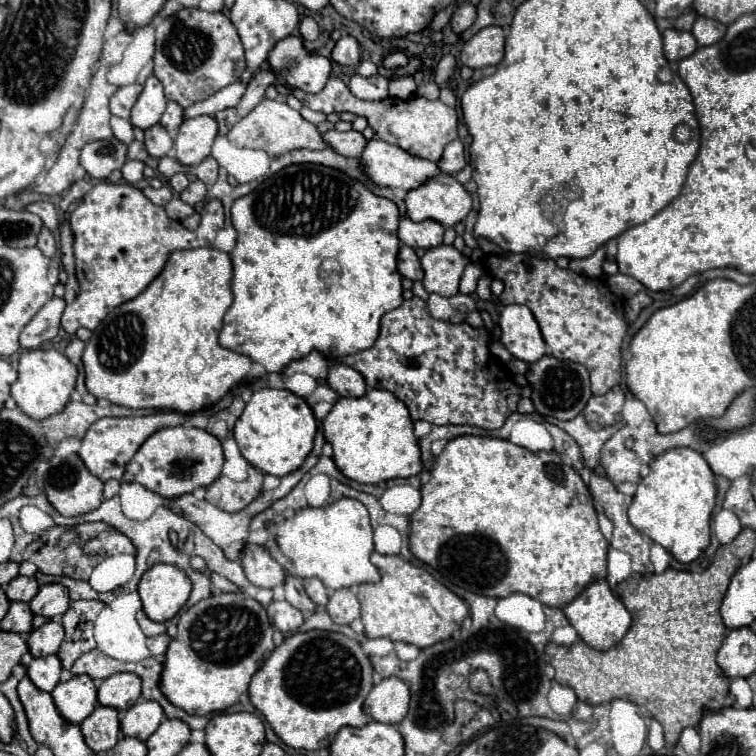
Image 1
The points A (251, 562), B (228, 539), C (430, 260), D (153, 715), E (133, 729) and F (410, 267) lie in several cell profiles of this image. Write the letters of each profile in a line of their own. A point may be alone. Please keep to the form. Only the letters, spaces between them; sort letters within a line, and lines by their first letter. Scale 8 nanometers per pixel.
A
B
C
D E
F

